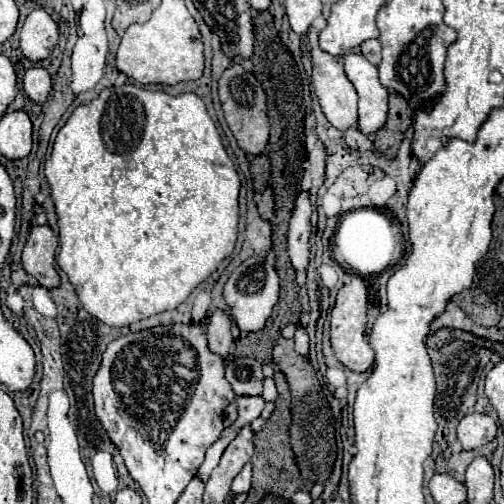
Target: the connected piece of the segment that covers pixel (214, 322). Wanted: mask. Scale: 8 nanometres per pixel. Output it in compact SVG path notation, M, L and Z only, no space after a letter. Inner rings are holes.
M215 310L209 318L209 326L207 326L207 342L209 348L223 356L225 360L229 360L231 348L233 348L233 336L231 336L231 318L227 312L223 310Z

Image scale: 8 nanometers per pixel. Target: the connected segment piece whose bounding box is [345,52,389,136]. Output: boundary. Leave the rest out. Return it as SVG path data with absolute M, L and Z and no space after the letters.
M349 52L345 56L345 74L359 94L359 124L357 128L369 136L387 122L387 90L379 84L377 66L365 56Z

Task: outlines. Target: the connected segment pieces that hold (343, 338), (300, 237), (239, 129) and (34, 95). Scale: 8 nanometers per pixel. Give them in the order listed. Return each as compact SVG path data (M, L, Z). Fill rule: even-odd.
M351 276L351 282L339 288L337 302L331 312L331 346L337 360L353 372L367 372L373 366L373 348L369 346L365 324L367 324L367 286L361 276Z
M301 192L295 202L295 212L289 222L287 234L287 252L295 270L305 270L309 262L309 234L311 234L309 216L311 216L309 194Z
M233 64L219 78L219 100L225 114L225 122L233 132L237 146L247 156L263 154L269 140L269 128L267 128L267 114L265 114L265 92L261 84L255 80L255 76L251 72L245 72L239 64Z
M29 68L23 76L23 88L25 94L33 100L33 102L45 102L49 92L51 92L51 76L45 68Z

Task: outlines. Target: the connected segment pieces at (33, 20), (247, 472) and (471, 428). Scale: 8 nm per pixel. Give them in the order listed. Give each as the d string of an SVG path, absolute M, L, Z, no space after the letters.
M37 8L31 10L29 16L25 18L19 38L21 38L19 48L23 56L37 62L47 58L55 48L55 44L59 42L59 26L45 10Z
M245 464L243 470L235 476L231 490L233 490L235 494L241 494L241 492L247 492L249 486L251 486L251 464Z
M467 414L459 426L457 426L457 438L463 446L463 450L475 450L491 442L497 434L497 424L491 416L487 414Z

